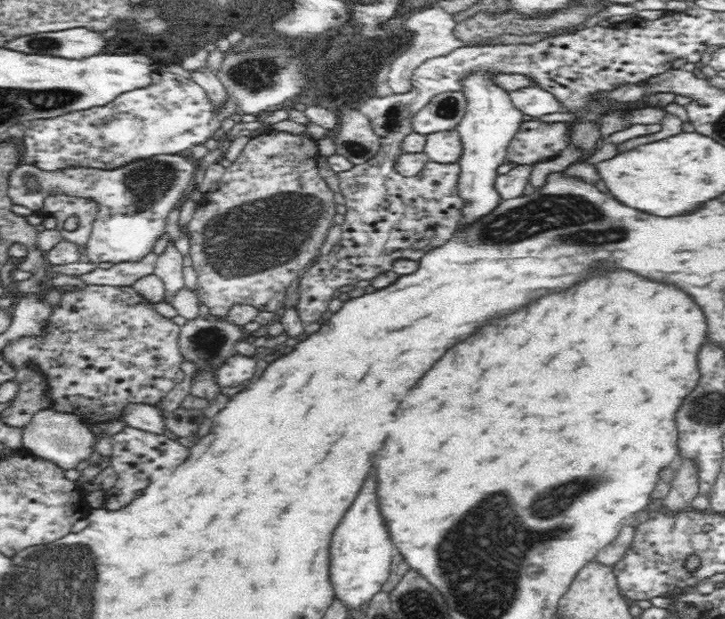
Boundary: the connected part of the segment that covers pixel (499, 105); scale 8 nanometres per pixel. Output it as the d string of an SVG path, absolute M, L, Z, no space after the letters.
M476 74L476 76L470 76L468 80L462 82L464 93L466 93L466 98L468 99L468 110L466 110L466 114L456 130L461 138L463 147L463 152L457 163L458 176L456 176L456 184L454 184L455 196L461 202L460 210L458 210L460 218L458 218L458 228L456 228L456 233L459 231L459 234L466 232L470 226L485 220L486 216L490 216L502 204L504 198L502 198L502 195L500 195L496 188L496 180L499 178L498 168L506 164L509 142L526 119L519 110L514 108L509 95L492 86L489 78L490 76L485 74L482 74L482 76Z

